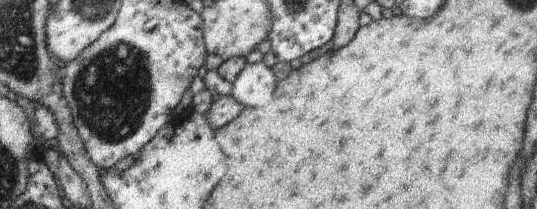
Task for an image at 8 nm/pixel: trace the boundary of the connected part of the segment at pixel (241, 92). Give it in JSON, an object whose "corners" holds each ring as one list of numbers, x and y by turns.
{"corners":[[263,62,247,63,233,82,230,96,243,108,261,108,272,100,276,82,272,68]]}

